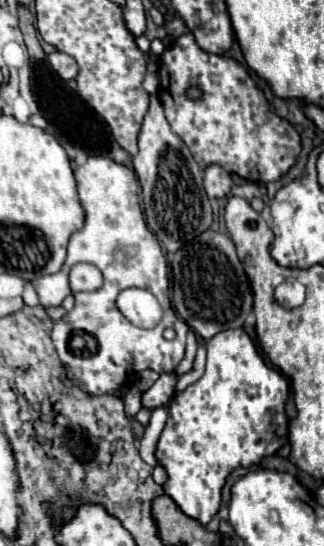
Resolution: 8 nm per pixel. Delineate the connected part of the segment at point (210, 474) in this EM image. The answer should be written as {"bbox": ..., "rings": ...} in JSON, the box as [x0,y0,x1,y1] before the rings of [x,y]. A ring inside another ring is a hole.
{"bbox":[155,329,289,525],"rings":[[[227,329],[207,341],[207,367],[203,377],[177,393],[169,401],[167,423],[157,441],[155,457],[169,473],[169,481],[163,485],[165,493],[179,505],[179,509],[207,525],[221,507],[221,489],[227,477],[237,469],[257,467],[265,457],[275,455],[289,441],[289,419],[285,415],[285,403],[289,397],[289,383],[283,373],[269,367],[257,351],[245,329]]]}

